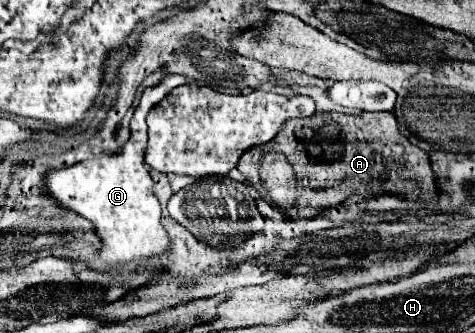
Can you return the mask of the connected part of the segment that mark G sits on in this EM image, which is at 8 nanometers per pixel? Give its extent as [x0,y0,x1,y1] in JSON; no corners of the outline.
[43,73,189,267]

